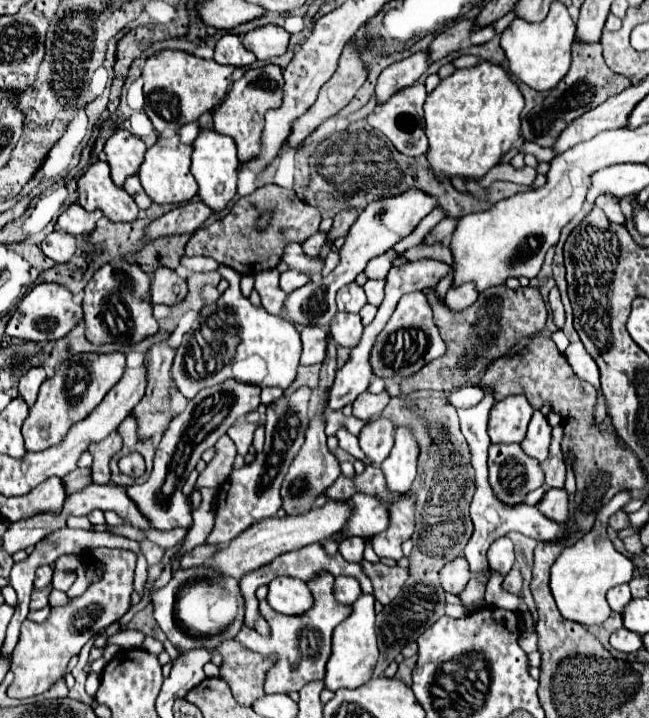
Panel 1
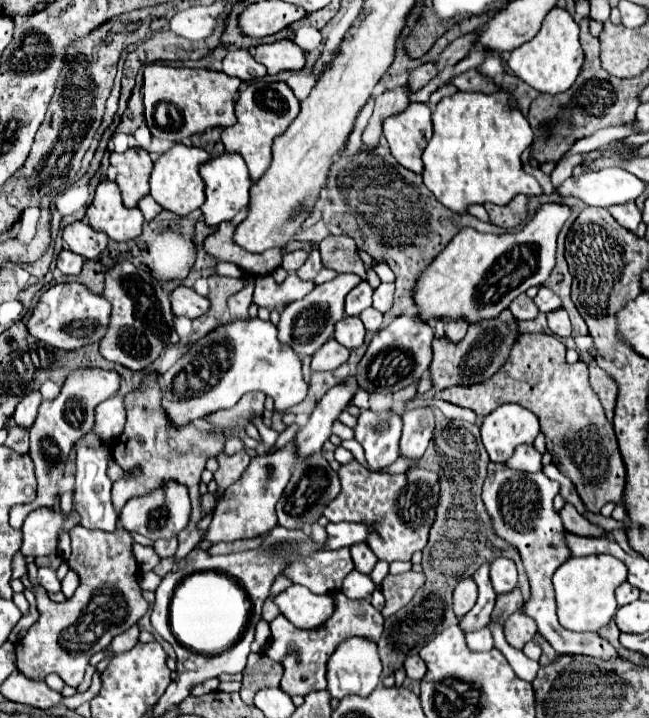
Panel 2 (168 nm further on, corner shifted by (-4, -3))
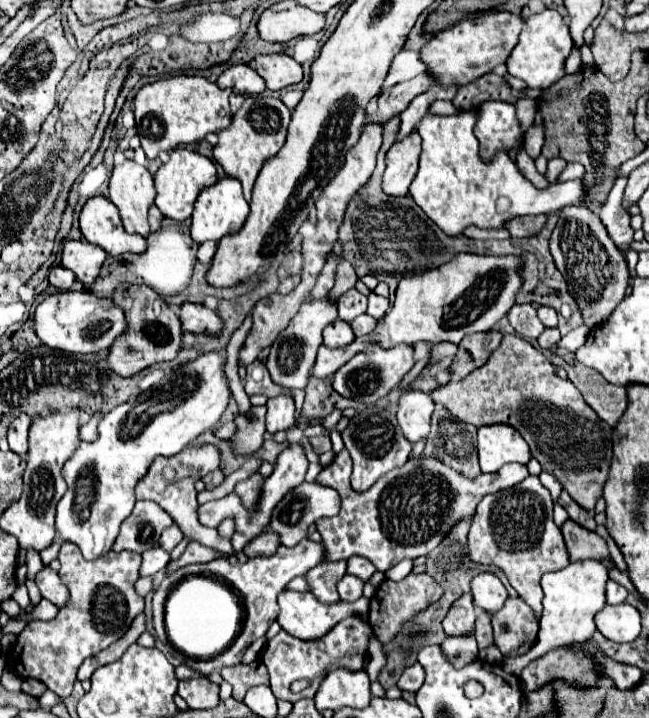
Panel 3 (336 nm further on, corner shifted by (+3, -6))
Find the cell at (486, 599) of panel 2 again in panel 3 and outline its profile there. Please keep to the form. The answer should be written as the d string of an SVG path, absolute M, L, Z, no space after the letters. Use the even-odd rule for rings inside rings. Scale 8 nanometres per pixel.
M450 636L444 640L440 650L446 656L446 660L458 670L478 658L478 646L476 646L476 640L472 636L462 636L462 638Z

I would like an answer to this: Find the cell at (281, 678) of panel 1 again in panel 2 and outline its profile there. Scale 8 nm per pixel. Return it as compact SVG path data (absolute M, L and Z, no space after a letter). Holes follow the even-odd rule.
M341 591L333 595L335 599L335 611L333 615L317 629L297 629L291 621L287 621L283 615L277 615L271 621L271 645L267 649L267 655L279 661L285 667L283 679L281 679L281 689L285 693L293 695L307 695L311 691L319 691L327 687L325 681L325 667L327 659L335 651L335 647L351 637L351 635L361 635L361 637L371 637L379 639L383 633L383 615L367 601L351 601L347 599ZM295 645L295 651L289 651L289 647Z

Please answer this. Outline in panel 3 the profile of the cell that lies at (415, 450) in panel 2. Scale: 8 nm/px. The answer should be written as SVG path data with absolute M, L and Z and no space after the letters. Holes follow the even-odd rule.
M406 388L398 400L398 422L404 436L414 444L430 432L430 416L434 402L430 394L414 388Z

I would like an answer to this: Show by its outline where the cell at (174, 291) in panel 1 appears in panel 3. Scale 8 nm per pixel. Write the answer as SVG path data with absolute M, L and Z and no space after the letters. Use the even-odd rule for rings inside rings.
M190 302L182 304L180 320L182 320L184 330L192 334L218 336L222 332L222 318L202 304L190 304Z

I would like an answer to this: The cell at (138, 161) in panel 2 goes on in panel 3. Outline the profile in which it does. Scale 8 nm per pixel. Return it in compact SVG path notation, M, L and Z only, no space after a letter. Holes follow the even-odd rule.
M132 160L114 166L110 178L110 200L118 208L128 234L138 234L142 238L150 236L148 208L154 204L154 196L154 178L144 166Z

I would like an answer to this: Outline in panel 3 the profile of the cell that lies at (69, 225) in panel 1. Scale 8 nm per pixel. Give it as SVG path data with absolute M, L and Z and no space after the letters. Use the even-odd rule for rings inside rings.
M66 240L62 252L62 266L76 274L84 286L92 284L100 274L100 268L106 260L106 252L100 246L86 244L84 240Z

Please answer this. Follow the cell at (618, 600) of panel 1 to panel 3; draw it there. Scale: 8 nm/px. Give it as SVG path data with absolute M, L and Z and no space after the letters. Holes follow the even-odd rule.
M614 580L606 582L606 602L608 604L622 604L626 600L626 596L628 596L628 592L624 586L620 586Z

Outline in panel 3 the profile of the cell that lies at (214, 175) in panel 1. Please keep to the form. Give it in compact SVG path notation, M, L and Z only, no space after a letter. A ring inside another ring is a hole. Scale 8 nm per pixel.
M226 176L226 178L218 180L212 188L204 188L204 192L200 192L196 206L194 206L194 214L192 214L190 236L196 244L204 244L208 240L218 242L220 238L228 236L228 234L240 232L244 226L244 220L248 218L248 212L250 212L250 206L242 196L240 182Z

